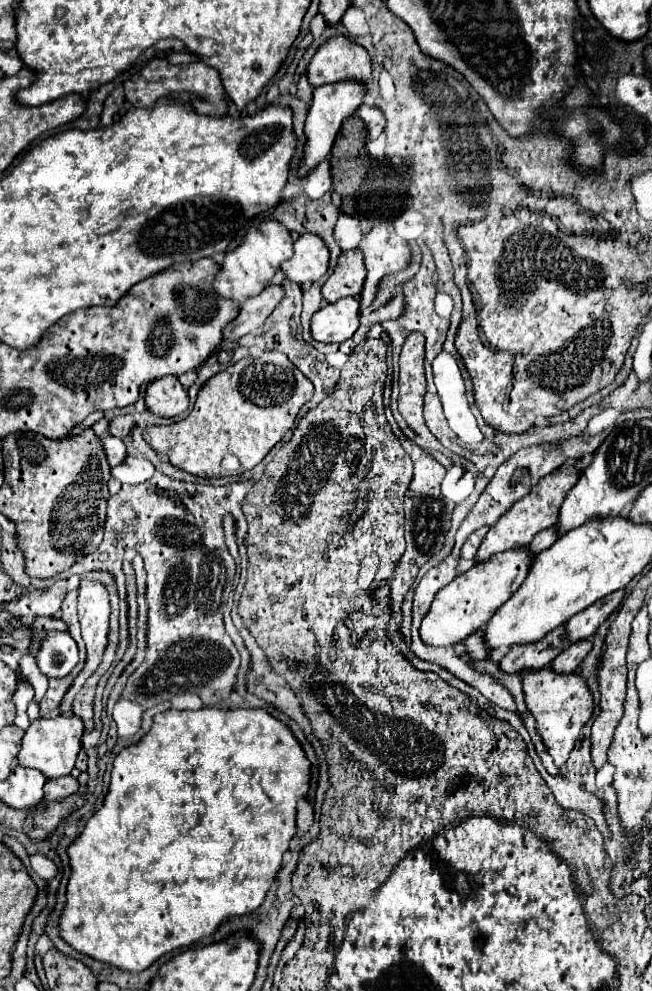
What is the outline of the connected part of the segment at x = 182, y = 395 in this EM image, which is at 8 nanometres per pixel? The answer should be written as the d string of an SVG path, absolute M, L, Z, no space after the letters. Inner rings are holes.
M175 376L159 378L147 386L147 396L145 396L147 408L155 412L157 416L171 418L187 410L189 398L187 390L181 386L181 382Z

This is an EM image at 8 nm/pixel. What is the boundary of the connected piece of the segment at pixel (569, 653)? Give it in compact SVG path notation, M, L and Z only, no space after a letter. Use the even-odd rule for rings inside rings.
M589 638L585 640L579 640L575 644L571 644L567 650L563 650L557 660L553 660L553 666L557 672L563 672L563 674L571 674L577 670L577 666L583 662L583 658L591 652L593 648L593 642Z

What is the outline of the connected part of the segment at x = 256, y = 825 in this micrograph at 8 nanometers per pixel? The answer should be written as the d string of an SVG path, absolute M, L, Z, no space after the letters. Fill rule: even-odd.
M201 708L201 710L165 710L153 718L153 728L141 738L139 744L127 746L119 752L113 762L111 784L105 796L103 808L99 808L89 822L85 824L79 838L69 846L71 860L71 878L67 886L67 904L61 916L61 936L77 952L89 954L101 962L113 964L127 972L141 972L149 968L163 954L191 946L193 942L211 936L215 928L233 916L243 916L261 906L267 890L275 882L277 874L283 868L283 854L289 850L291 840L297 834L297 802L309 798L311 788L311 762L293 736L291 728L271 716L263 708L237 708L237 710L219 710L219 708Z

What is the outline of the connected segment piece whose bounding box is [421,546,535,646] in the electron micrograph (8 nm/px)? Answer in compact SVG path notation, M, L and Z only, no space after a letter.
M519 546L493 554L489 560L459 574L453 582L449 582L445 588L437 592L427 618L423 618L421 638L431 646L449 646L463 642L469 634L483 628L487 620L491 620L495 610L503 606L511 598L511 594L519 590L533 566L533 560L535 554L531 556L527 546Z

